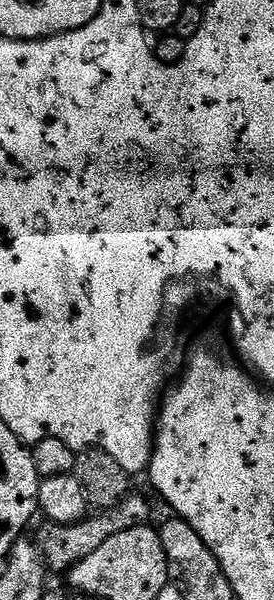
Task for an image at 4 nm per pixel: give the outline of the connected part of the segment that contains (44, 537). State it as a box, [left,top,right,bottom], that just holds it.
[34,493,151,573]

